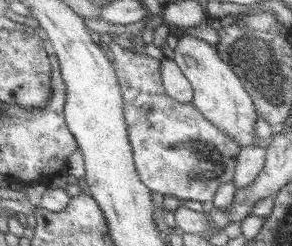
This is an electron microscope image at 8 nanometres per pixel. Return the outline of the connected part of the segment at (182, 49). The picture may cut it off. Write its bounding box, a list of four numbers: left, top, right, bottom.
[174,33,270,149]

